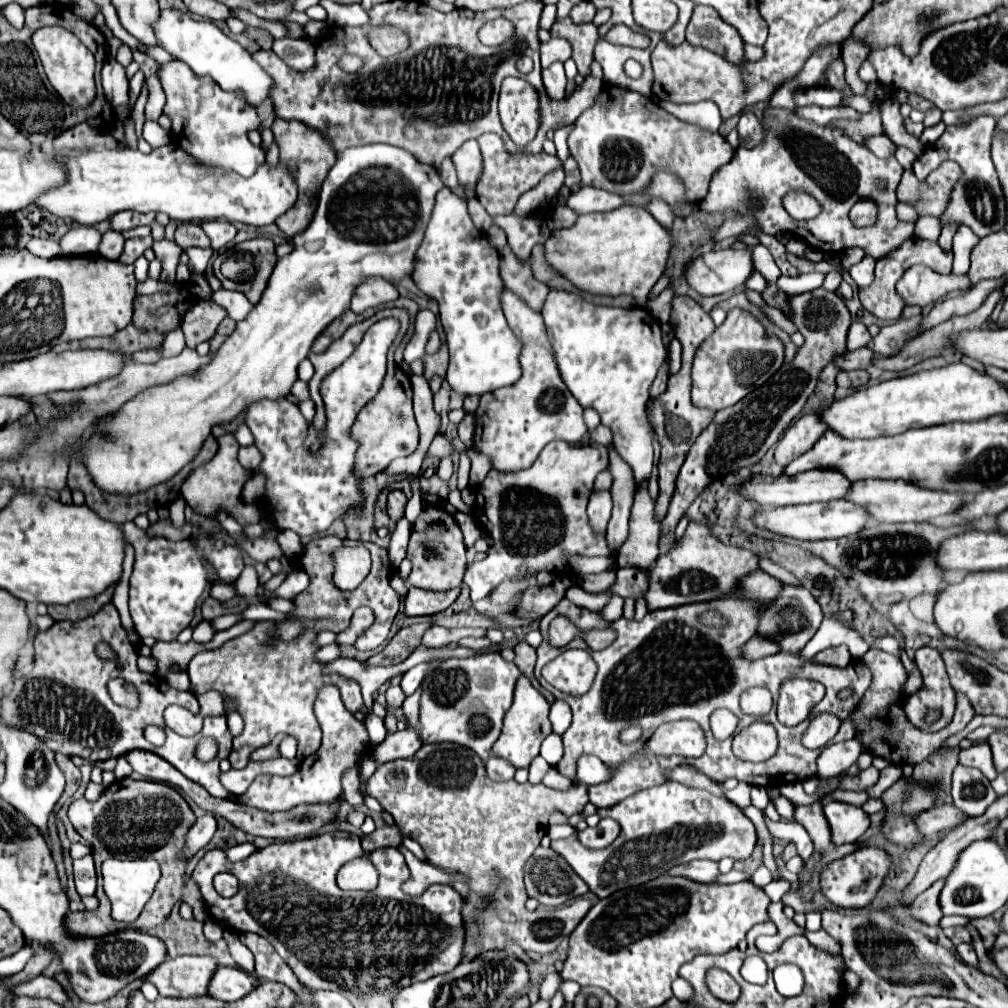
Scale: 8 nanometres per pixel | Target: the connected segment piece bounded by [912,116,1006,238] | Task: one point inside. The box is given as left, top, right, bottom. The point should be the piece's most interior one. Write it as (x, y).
(978, 203)

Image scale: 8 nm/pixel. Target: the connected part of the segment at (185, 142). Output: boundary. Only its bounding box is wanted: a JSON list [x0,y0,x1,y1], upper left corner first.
[158,60,264,176]

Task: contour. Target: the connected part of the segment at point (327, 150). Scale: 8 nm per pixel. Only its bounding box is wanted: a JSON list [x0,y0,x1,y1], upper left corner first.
[274,118,336,236]

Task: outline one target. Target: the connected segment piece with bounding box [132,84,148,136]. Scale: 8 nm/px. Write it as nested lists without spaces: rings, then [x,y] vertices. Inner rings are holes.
[[[144,84],[140,96],[138,96],[136,104],[134,104],[134,110],[132,110],[132,118],[134,118],[134,122],[136,122],[136,132],[138,132],[138,136],[140,136],[142,124],[144,124],[144,106],[146,106],[146,100],[148,100],[148,94],[146,94],[146,92],[148,92],[148,90],[146,90],[146,84]]]

